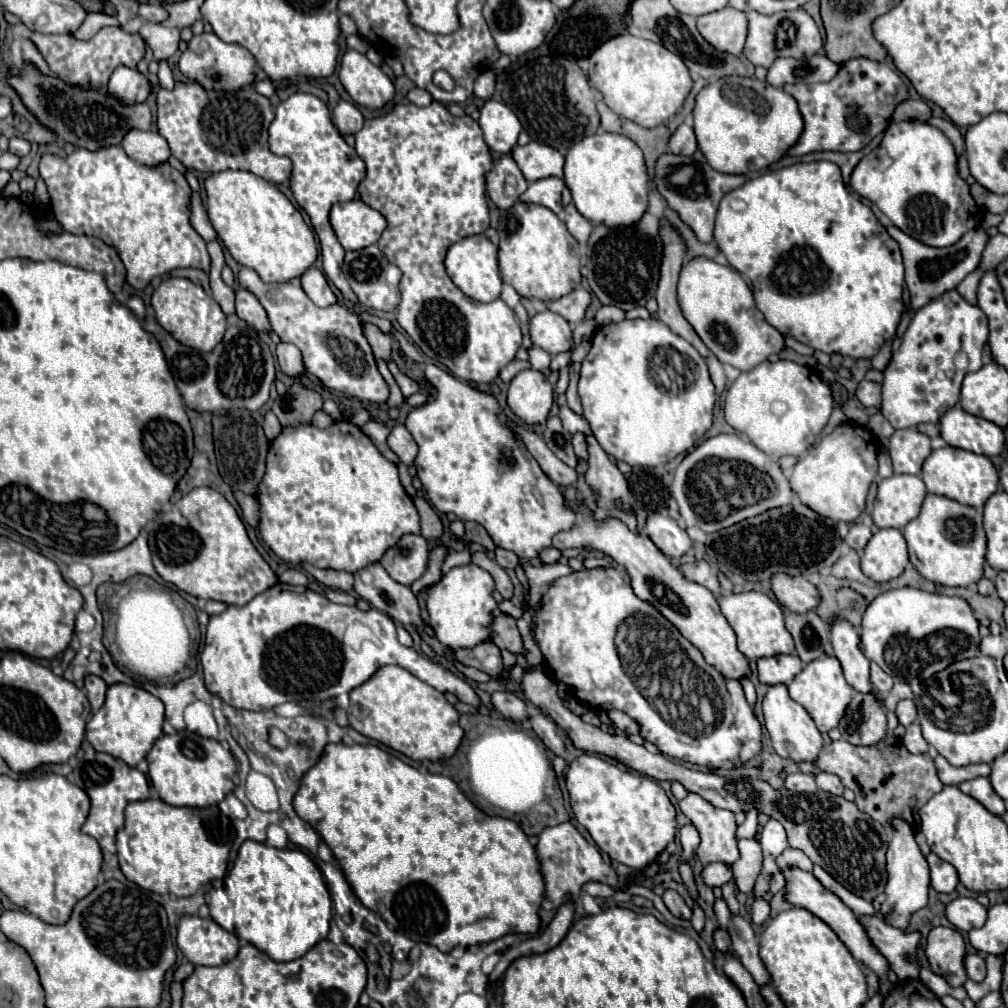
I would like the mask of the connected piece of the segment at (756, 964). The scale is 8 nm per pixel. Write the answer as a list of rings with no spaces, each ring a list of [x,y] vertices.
[[[716,899],[714,911],[716,911],[716,919],[718,919],[720,927],[728,929],[728,933],[732,937],[732,951],[738,955],[744,969],[752,975],[752,979],[760,987],[768,985],[770,973],[766,971],[766,967],[758,955],[758,941],[756,941],[756,933],[752,929],[752,923],[744,921],[740,915],[736,915],[736,917],[730,915],[724,899]]]

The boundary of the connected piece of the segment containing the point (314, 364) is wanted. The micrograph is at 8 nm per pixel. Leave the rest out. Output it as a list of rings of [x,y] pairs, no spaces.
[[[246,267],[240,269],[238,283],[240,287],[256,295],[256,299],[268,313],[272,331],[284,343],[292,343],[302,351],[306,369],[312,375],[316,375],[328,389],[336,389],[344,395],[366,399],[378,405],[388,401],[390,395],[388,383],[384,381],[384,377],[376,367],[372,347],[362,331],[364,327],[356,313],[352,313],[342,305],[332,305],[322,309],[308,299],[308,295],[298,283],[284,283],[284,285],[262,283],[258,273]]]

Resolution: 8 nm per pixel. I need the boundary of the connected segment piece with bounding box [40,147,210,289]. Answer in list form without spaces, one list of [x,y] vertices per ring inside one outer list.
[[[122,147],[100,149],[100,153],[76,149],[66,159],[44,155],[40,177],[46,181],[52,211],[64,231],[94,235],[112,245],[126,267],[126,281],[134,289],[144,289],[154,277],[168,275],[178,267],[210,271],[206,241],[190,223],[192,189],[184,175],[168,163],[158,167],[138,165]]]

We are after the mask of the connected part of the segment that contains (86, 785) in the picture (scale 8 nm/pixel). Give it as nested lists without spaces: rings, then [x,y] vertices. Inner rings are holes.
[[[96,753],[92,761],[80,763],[80,767],[74,769],[70,779],[90,797],[92,807],[90,807],[90,815],[86,823],[82,825],[82,831],[94,839],[100,839],[104,835],[114,837],[116,831],[124,825],[124,807],[130,801],[148,799],[148,791],[150,791],[150,785],[144,773],[124,765],[124,761],[114,759],[108,753]]]

